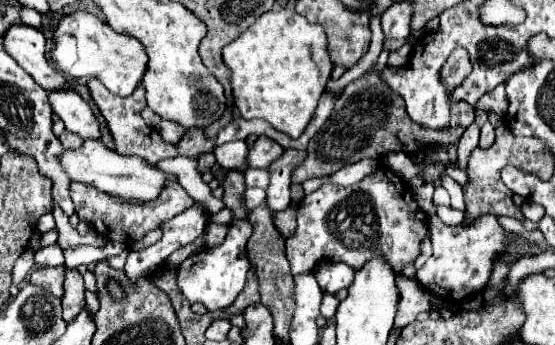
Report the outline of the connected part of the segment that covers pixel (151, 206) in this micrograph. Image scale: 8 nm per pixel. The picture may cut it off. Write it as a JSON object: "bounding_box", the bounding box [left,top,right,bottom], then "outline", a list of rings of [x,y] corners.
{"bounding_box":[70,183,192,243],"outline":[[[72,183],[70,185],[70,197],[76,205],[76,213],[80,221],[86,221],[96,229],[96,233],[104,235],[110,241],[126,243],[132,237],[144,237],[148,231],[154,231],[160,227],[162,221],[168,221],[180,213],[184,213],[188,207],[192,207],[192,197],[186,193],[186,189],[180,183],[168,183],[164,187],[162,195],[154,201],[132,201],[124,203],[122,199],[116,199],[114,195],[102,193],[90,185],[84,183]]]}

